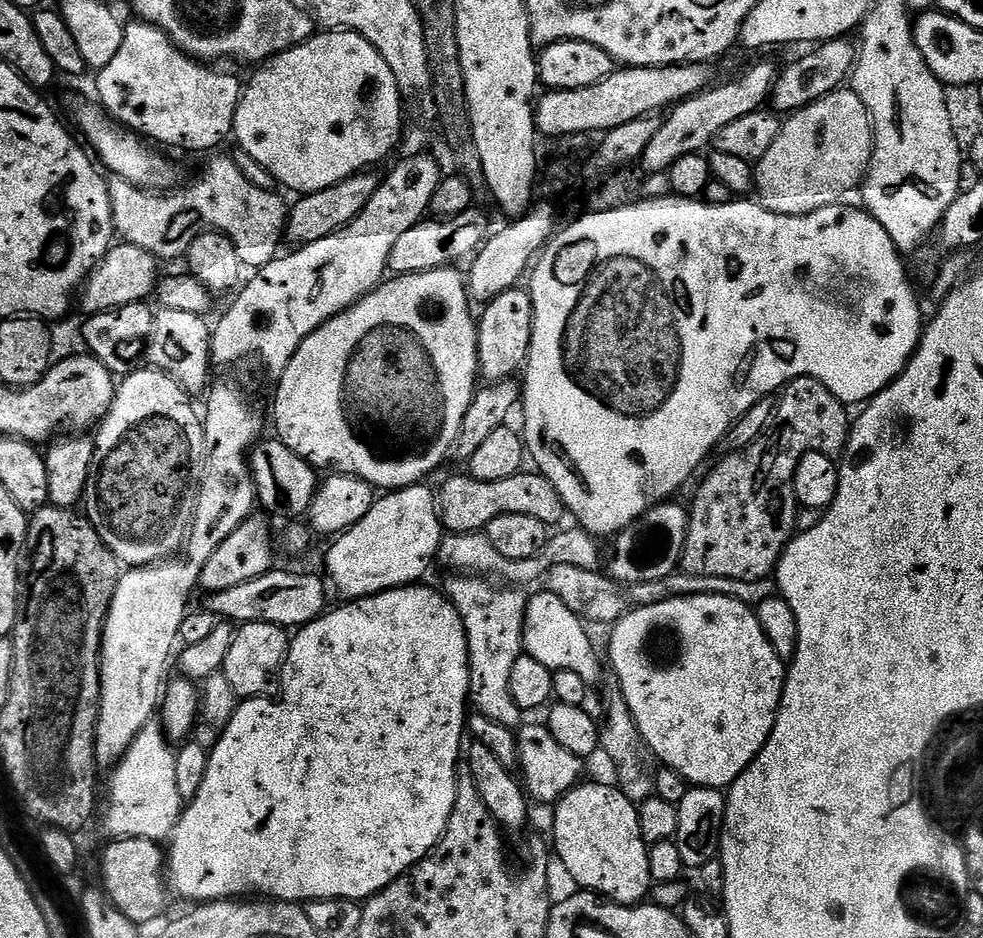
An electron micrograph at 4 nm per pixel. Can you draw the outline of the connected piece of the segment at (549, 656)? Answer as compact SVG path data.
M541 590L537 596L528 596L528 609L524 615L524 652L527 656L542 667L549 668L552 673L570 670L570 674L578 674L582 682L596 686L600 680L602 656L596 653L587 630L585 621L576 616L574 610L558 598L558 594Z

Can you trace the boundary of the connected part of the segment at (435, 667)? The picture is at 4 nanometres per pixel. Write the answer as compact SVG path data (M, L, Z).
M409 586L406 588L391 588L389 592L379 592L373 596L363 596L360 600L341 603L341 608L333 607L325 611L317 620L311 620L291 637L288 645L288 656L284 660L284 671L280 674L279 695L284 696L275 704L272 698L248 698L236 708L234 718L222 729L218 744L208 754L206 766L206 779L202 782L201 789L193 800L187 801L186 807L181 811L178 822L174 826L172 835L166 844L166 880L171 891L176 892L184 900L196 900L192 902L211 902L214 900L230 900L233 898L271 898L285 902L307 902L310 900L325 900L326 898L342 898L367 902L371 896L376 896L390 882L394 882L408 868L413 868L417 862L431 853L432 849L440 843L444 831L448 825L450 814L454 810L454 798L456 797L456 778L458 775L458 761L462 756L462 744L460 739L466 736L466 713L470 708L470 670L468 669L468 639L462 618L458 610L452 605L443 591L435 592L432 588L420 588L424 586Z

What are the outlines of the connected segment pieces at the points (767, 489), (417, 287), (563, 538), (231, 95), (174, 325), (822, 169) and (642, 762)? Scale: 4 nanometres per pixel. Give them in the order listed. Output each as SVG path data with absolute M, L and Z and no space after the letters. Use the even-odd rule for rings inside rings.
M800 376L796 380L792 380L779 393L778 403L775 412L772 414L772 421L765 428L764 433L758 437L748 448L744 448L740 452L730 452L723 457L724 461L705 478L700 484L700 489L696 492L696 497L690 503L690 511L688 514L688 533L686 534L686 542L684 543L684 559L682 568L689 576L709 576L710 578L734 578L742 582L754 582L755 580L769 579L776 571L776 564L780 561L780 555L783 554L788 541L792 539L796 532L795 518L798 511L796 503L796 491L792 489L792 479L796 473L798 462L807 454L822 453L833 458L843 455L845 448L848 447L848 433L850 431L850 416L848 420L849 409L834 394L830 394L830 390L826 390L826 386L822 386L822 382L818 382L812 376Z
M449 266L447 268L435 268L434 270L426 270L425 272L415 272L414 274L406 274L405 276L393 275L391 278L385 279L379 284L377 288L369 296L363 296L359 302L352 308L347 308L342 314L338 314L333 320L328 320L322 325L318 330L314 330L314 334L310 334L310 338L306 338L306 342L302 342L302 346L298 346L298 350L294 354L294 358L290 358L290 366L286 366L286 370L279 376L278 383L280 384L276 388L276 401L272 404L272 416L270 412L270 420L276 423L275 435L278 439L289 447L290 450L294 450L294 454L298 454L298 458L302 458L306 463L312 465L313 468L317 470L323 470L323 468L328 468L324 470L335 470L337 473L343 474L345 476L357 476L362 478L368 484L371 484L373 489L376 490L395 490L397 488L408 488L412 484L418 484L427 481L428 475L443 462L447 456L451 457L453 455L456 439L458 434L462 430L462 418L466 418L466 410L470 410L470 402L475 398L478 391L478 377L480 376L480 359L478 358L478 334L476 329L478 327L477 317L472 316L472 307L474 307L473 301L468 295L468 281L466 279L465 273L463 271L459 272L461 269L456 266ZM427 304L441 304L444 307L444 316L440 316L437 320L431 320L430 317L424 313L424 307Z
M579 526L571 527L558 534L553 533L539 555L522 560L503 558L502 554L499 554L491 545L487 533L451 533L442 539L437 559L439 564L452 568L448 570L488 578L500 578L502 580L499 581L520 588L525 587L524 584L532 584L538 579L541 581L547 575L547 571L556 565L576 566L578 569L597 571L602 564L602 552L601 549L600 552L598 550L597 539Z
M135 23L124 24L124 37L117 56L110 61L110 66L99 69L96 92L100 95L98 100L104 111L141 137L157 145L165 144L168 148L204 152L207 148L218 147L224 139L229 139L233 135L235 111L238 110L242 93L239 78L228 72L211 72L208 69L211 67L201 66L156 25Z
M160 308L155 313L155 317L154 330L146 341L147 363L157 368L159 372L173 376L184 387L185 392L195 394L202 391L203 393L209 387L208 371L213 371L214 368L212 332L210 324L207 324L209 321L198 314L185 314L182 310L166 310L165 308Z
M837 90L808 104L798 112L793 112L781 123L778 138L774 138L774 146L766 150L761 160L755 161L755 191L760 191L759 203L772 212L787 216L805 216L819 208L831 204L839 204L845 199L847 192L861 187L872 162L872 120L868 116L862 98L851 90Z
M612 682L604 692L604 720L602 716L602 727L600 730L600 746L603 755L608 755L612 759L612 768L616 771L615 783L622 794L630 798L635 805L641 804L646 798L656 795L656 773L658 771L658 761L655 754L650 750L650 746L642 738L634 718L630 714L630 706L626 698L620 692L620 685Z

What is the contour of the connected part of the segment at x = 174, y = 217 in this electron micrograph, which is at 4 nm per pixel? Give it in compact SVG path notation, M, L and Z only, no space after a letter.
M231 155L214 157L204 176L198 177L193 184L186 184L161 194L135 188L119 178L109 179L108 193L114 214L115 235L123 243L146 250L160 262L187 257L188 247L207 231L229 236L245 269L259 270L277 259L281 251L280 239L283 241L286 236L290 211L279 191L271 192L254 186L254 182L238 170Z

